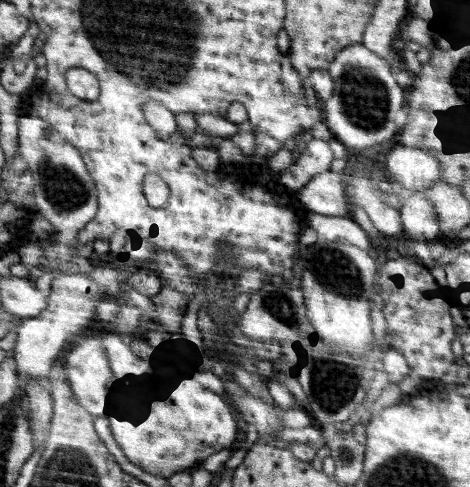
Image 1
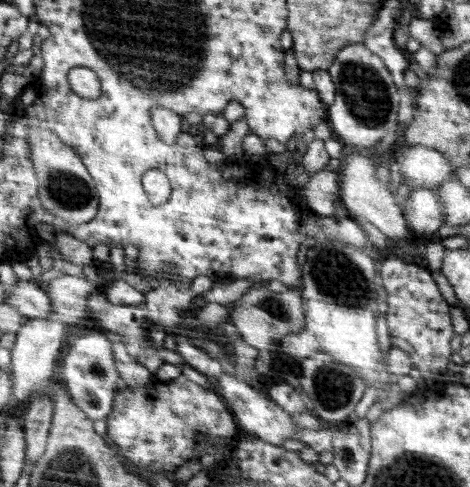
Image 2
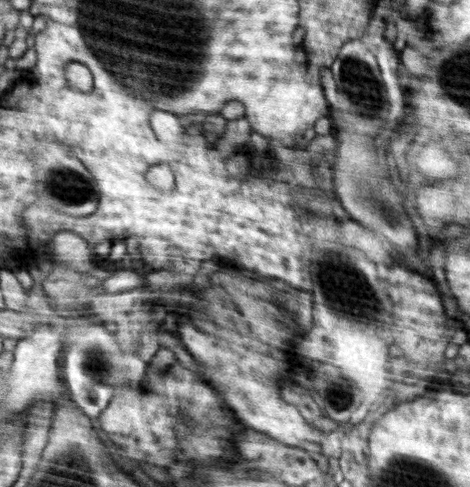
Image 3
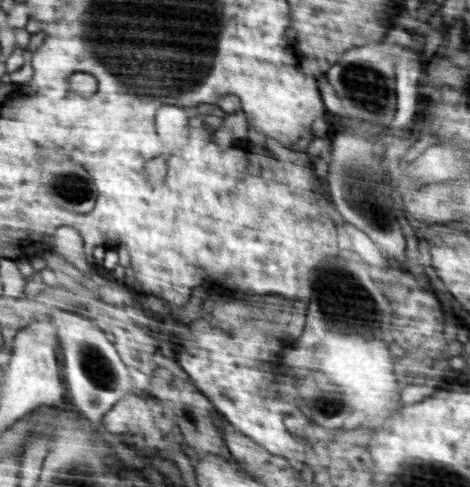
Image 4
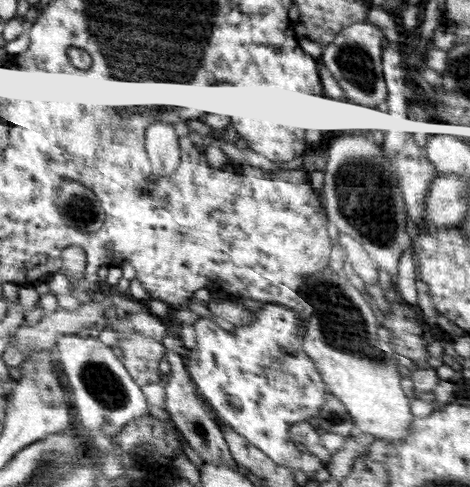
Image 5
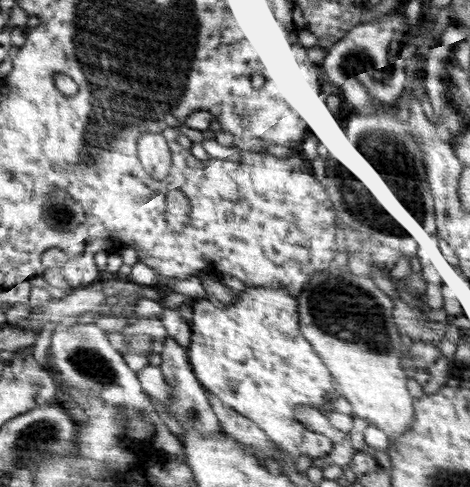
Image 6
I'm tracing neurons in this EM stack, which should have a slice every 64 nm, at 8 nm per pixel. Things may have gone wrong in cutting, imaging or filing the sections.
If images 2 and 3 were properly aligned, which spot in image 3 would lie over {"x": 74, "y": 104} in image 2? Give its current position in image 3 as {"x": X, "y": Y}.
{"x": 68, "y": 98}

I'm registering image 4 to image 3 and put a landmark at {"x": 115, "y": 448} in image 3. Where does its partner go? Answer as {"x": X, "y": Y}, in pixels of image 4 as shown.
{"x": 122, "y": 447}

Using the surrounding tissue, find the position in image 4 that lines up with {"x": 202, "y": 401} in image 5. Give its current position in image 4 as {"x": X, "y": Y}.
{"x": 193, "y": 391}

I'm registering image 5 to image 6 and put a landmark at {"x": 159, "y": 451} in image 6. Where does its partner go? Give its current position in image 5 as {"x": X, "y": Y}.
{"x": 170, "y": 466}

